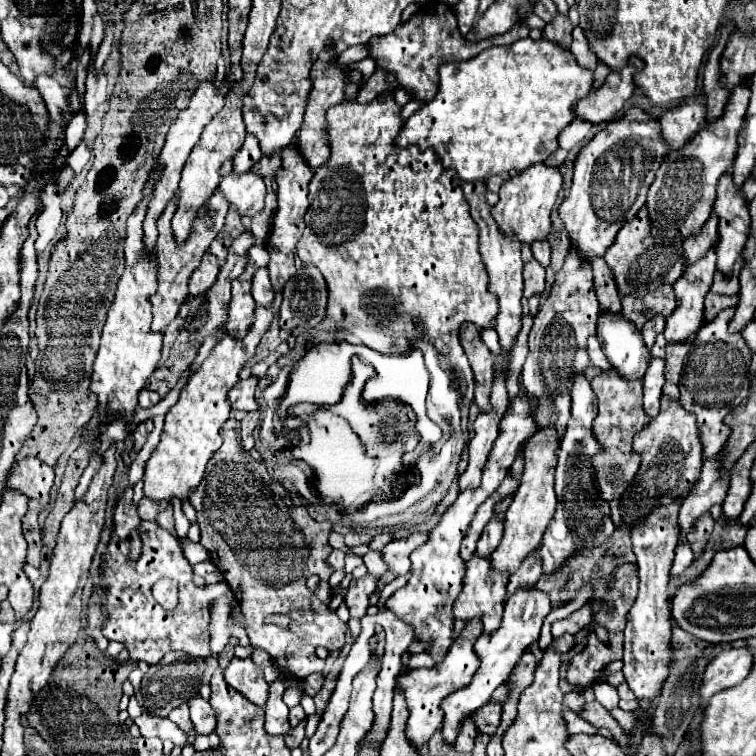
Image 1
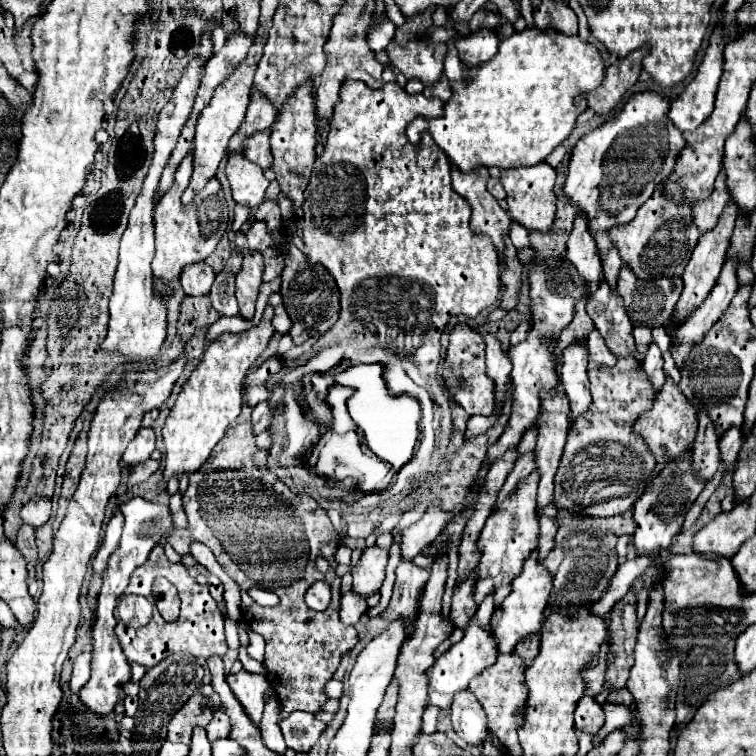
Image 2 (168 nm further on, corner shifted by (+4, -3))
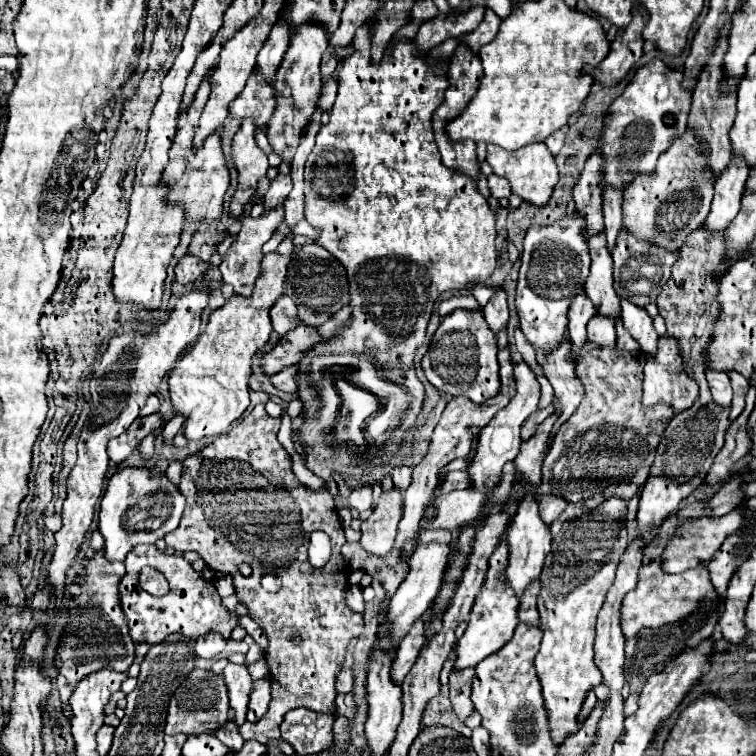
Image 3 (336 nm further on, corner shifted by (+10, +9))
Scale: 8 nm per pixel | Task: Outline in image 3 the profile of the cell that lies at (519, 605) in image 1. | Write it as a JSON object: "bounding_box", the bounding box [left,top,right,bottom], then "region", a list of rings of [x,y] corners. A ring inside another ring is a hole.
{"bounding_box":[505,500,551,596],"region":[[[521,500],[521,508],[517,510],[517,516],[513,518],[513,524],[509,528],[507,544],[509,544],[509,564],[505,570],[505,578],[507,584],[513,588],[513,592],[521,596],[521,592],[525,592],[541,576],[545,556],[551,552],[551,534],[539,516],[537,500]]]}

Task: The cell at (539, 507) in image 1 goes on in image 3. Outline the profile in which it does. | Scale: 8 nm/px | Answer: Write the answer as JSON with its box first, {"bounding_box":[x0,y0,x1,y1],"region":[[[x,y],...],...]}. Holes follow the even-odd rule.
{"bounding_box":[537,338,583,428],"region":[[[563,338],[557,352],[537,352],[537,362],[555,390],[553,414],[557,414],[555,428],[559,428],[583,400],[583,388],[575,376],[575,360],[569,352],[569,340]]]}

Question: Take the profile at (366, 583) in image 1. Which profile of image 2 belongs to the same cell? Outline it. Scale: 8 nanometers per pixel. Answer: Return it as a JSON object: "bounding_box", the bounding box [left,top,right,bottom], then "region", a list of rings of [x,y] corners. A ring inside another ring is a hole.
{"bounding_box":[353,546,389,598],"region":[[[367,546],[359,564],[353,568],[353,592],[367,598],[377,592],[385,580],[385,566],[389,560],[389,548]]]}

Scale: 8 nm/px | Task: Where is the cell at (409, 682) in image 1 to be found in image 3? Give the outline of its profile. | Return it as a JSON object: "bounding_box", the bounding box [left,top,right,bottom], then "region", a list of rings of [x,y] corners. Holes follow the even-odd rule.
{"bounding_box":[453,540,519,670],"region":[[[503,540],[493,552],[493,556],[489,558],[489,570],[485,576],[485,584],[481,586],[481,592],[473,604],[471,620],[467,622],[465,634],[455,644],[455,664],[453,664],[455,670],[479,664],[485,656],[503,648],[503,644],[509,642],[509,636],[513,636],[513,630],[517,626],[519,600],[513,596],[513,592],[509,592],[509,586],[505,584],[505,576],[503,576],[505,560],[507,560],[507,548]]]}

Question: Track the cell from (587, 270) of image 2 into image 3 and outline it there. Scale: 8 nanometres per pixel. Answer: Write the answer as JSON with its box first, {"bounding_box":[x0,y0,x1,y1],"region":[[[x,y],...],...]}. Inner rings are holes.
{"bounding_box":[573,150,603,240],"region":[[[597,150],[585,162],[585,168],[579,176],[579,182],[573,188],[575,214],[585,220],[585,228],[583,228],[585,240],[589,240],[591,236],[597,236],[603,230],[603,220],[601,220],[603,190],[599,188],[601,172],[603,172],[603,158]]]}

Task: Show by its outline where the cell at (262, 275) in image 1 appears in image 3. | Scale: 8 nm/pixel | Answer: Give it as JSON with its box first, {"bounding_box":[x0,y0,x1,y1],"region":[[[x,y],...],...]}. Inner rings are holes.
{"bounding_box":[271,294,299,336],"region":[[[283,294],[273,306],[271,306],[271,324],[273,324],[273,330],[283,336],[285,332],[289,332],[291,328],[299,326],[299,320],[297,320],[297,306],[293,304],[293,300]]]}

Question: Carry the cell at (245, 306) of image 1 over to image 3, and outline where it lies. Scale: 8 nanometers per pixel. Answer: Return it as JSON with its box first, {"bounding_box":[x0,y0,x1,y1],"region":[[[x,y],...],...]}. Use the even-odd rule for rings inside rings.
{"bounding_box":[219,204,283,298],"region":[[[249,204],[249,208],[245,210],[245,216],[241,218],[241,224],[243,224],[243,226],[241,226],[241,232],[237,234],[237,240],[231,244],[231,248],[227,250],[227,254],[225,254],[225,258],[223,258],[223,262],[221,262],[221,266],[219,266],[219,270],[221,270],[221,274],[223,274],[223,280],[233,286],[235,294],[247,296],[247,298],[253,294],[255,278],[257,278],[259,272],[261,272],[261,266],[259,266],[259,264],[261,264],[261,258],[263,258],[261,246],[271,238],[275,226],[277,226],[279,220],[283,218],[283,208],[273,208],[273,212],[267,212],[267,214],[259,216],[259,218],[251,218],[251,216],[249,216],[249,210],[251,210],[251,204]]]}

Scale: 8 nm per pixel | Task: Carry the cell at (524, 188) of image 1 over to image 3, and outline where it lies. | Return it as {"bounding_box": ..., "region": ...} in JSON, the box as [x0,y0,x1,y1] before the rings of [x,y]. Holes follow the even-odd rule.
{"bounding_box":[487,144,559,206],"region":[[[487,144],[487,162],[493,166],[495,174],[509,180],[513,194],[535,206],[543,206],[551,198],[559,178],[553,154],[545,144],[529,144],[529,148],[521,148],[521,152],[501,152],[501,148],[493,148],[493,144]]]}

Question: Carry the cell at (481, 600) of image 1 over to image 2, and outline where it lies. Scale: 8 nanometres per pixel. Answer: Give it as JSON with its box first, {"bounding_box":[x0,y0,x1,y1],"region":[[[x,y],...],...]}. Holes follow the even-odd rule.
{"bounding_box":[475,470,539,604],"region":[[[535,470],[525,476],[523,484],[515,488],[515,496],[509,496],[499,508],[487,518],[487,524],[479,536],[479,546],[483,548],[479,570],[479,582],[475,584],[475,602],[479,604],[487,594],[495,596],[495,604],[499,604],[507,592],[511,592],[511,580],[519,576],[523,562],[537,546],[539,538],[539,516],[535,516],[535,484],[539,484],[539,476]]]}

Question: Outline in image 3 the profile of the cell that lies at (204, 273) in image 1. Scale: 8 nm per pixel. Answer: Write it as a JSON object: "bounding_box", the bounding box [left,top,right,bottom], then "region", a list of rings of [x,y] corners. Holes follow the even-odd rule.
{"bounding_box":[175,254,209,286],"region":[[[185,254],[185,256],[177,262],[177,266],[175,266],[175,280],[177,280],[179,284],[191,286],[193,282],[197,282],[197,280],[205,274],[207,268],[209,268],[209,266],[207,266],[201,258],[197,258],[197,256],[193,256],[193,254]]]}

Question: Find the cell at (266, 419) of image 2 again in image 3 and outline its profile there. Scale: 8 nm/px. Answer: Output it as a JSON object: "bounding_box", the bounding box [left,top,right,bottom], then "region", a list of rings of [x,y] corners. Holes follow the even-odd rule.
{"bounding_box":[269,366,297,394],"region":[[[291,366],[291,368],[285,368],[285,370],[281,370],[279,374],[271,376],[269,380],[271,380],[271,384],[273,384],[277,390],[293,394],[293,392],[297,390],[297,384],[295,384],[295,380],[293,380],[293,374],[295,374],[295,372],[297,372],[297,366]]]}

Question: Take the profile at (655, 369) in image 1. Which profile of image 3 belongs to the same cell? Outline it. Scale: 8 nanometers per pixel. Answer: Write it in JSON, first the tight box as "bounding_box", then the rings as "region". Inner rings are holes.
{"bounding_box":[621,300,657,354],"region":[[[621,300],[621,320],[625,324],[625,328],[629,330],[629,334],[641,344],[641,350],[645,354],[655,354],[657,352],[657,332],[653,328],[653,320],[649,318],[649,314],[635,306],[629,300]]]}

